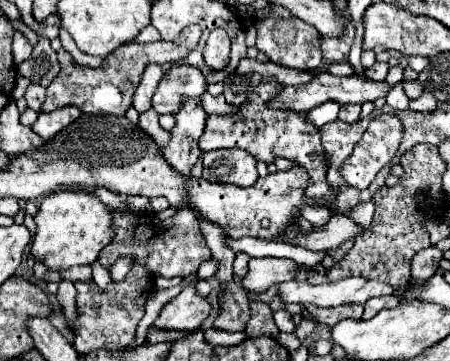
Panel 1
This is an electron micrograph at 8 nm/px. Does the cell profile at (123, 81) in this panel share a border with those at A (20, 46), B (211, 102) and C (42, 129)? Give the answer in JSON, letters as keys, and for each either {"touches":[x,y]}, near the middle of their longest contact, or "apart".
{"A":"apart","B":"apart","C":{"touches":[61,107]}}

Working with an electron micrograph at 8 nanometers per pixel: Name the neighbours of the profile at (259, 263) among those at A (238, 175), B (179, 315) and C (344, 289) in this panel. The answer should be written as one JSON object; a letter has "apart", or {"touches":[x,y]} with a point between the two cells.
{"A":"apart","B":"apart","C":{"touches":[286,280]}}

